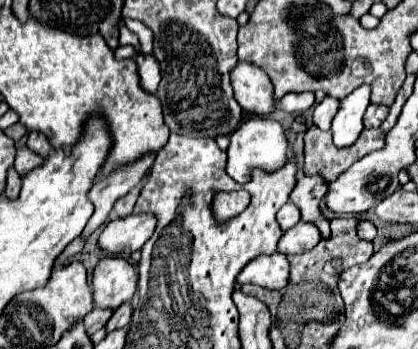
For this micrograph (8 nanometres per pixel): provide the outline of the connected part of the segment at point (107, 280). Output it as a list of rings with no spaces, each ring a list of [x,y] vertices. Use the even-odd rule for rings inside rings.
[[[103,257],[93,269],[93,301],[97,307],[117,309],[137,289],[137,269],[123,257]]]

